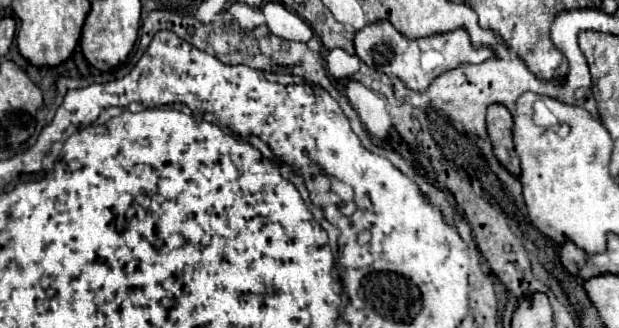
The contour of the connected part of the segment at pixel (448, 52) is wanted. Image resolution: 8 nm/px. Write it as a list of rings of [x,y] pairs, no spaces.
[[[376,22],[376,24],[364,26],[356,34],[356,56],[360,56],[360,60],[366,66],[370,66],[378,72],[384,72],[388,76],[400,78],[406,88],[410,88],[414,92],[424,92],[432,84],[432,80],[436,80],[436,76],[440,76],[452,68],[458,68],[460,64],[466,64],[466,62],[478,64],[482,60],[490,58],[492,52],[484,46],[474,48],[470,44],[466,30],[436,34],[436,36],[420,38],[420,40],[408,40],[400,32],[396,32],[390,22]]]

